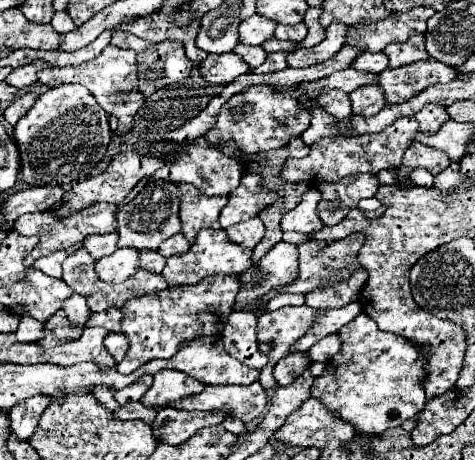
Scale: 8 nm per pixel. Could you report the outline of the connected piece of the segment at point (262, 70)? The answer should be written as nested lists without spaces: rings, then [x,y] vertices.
[[[276,52],[276,54],[268,54],[266,62],[250,72],[256,72],[256,74],[270,74],[270,72],[278,72],[278,70],[284,70],[288,64],[286,64],[286,54],[284,52]]]

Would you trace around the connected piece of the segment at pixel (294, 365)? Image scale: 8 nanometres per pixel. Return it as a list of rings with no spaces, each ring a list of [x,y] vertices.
[[[290,352],[288,356],[284,356],[274,368],[274,378],[278,386],[288,386],[290,380],[298,378],[304,370],[310,368],[310,364],[312,360],[308,358],[306,352]]]

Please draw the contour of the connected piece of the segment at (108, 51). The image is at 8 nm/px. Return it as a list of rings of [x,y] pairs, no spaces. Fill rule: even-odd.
[[[106,46],[100,56],[96,56],[90,62],[78,64],[78,66],[52,66],[46,70],[40,70],[38,80],[46,86],[58,86],[58,84],[82,84],[86,86],[92,96],[96,98],[96,102],[112,116],[118,118],[118,134],[124,134],[132,128],[132,118],[138,112],[138,108],[144,102],[144,96],[138,92],[136,82],[138,82],[138,70],[136,70],[136,52],[134,50],[122,50],[122,48],[114,48],[114,46]]]

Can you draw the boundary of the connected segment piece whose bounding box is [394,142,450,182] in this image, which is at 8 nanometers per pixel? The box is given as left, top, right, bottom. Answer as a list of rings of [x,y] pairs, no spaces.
[[[412,142],[412,146],[404,154],[404,162],[400,164],[400,168],[394,168],[394,170],[400,174],[400,178],[410,182],[410,172],[414,172],[416,168],[424,168],[436,176],[438,172],[448,168],[448,164],[450,164],[450,158],[444,152],[424,146],[422,142]]]

